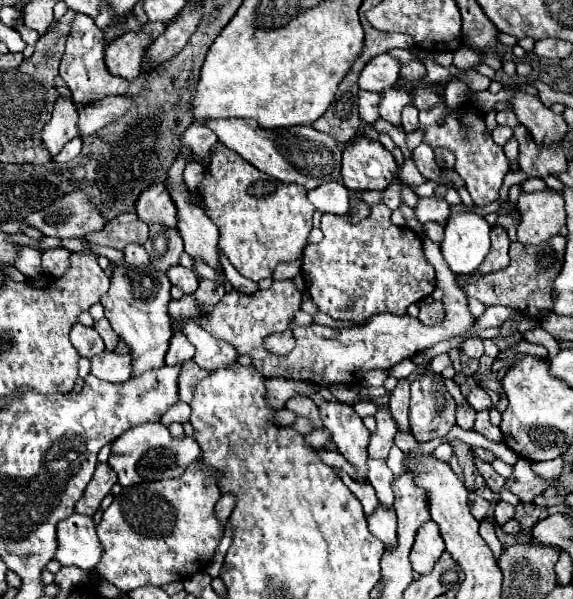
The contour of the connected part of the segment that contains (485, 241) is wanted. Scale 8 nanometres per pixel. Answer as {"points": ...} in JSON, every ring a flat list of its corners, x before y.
{"points":[[456,213,446,223,442,255,454,275,472,273,484,261,490,249,490,225,482,215]]}

